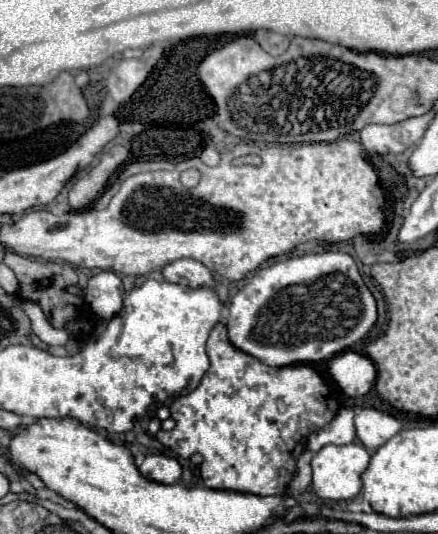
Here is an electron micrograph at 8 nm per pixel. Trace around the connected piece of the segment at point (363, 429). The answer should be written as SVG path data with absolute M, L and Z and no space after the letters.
M356 408L354 416L356 436L366 448L378 448L386 440L390 440L396 432L400 432L400 422L386 412L374 408Z

